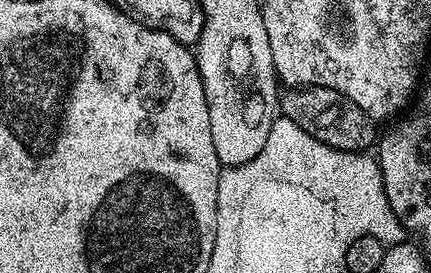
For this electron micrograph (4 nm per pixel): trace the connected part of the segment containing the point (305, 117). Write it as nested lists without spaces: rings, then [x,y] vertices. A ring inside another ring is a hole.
[[[289,86],[280,93],[279,112],[282,117],[295,126],[307,130],[311,138],[323,142],[337,152],[364,153],[378,143],[378,125],[366,112],[359,110],[351,98],[339,94],[339,90],[330,88],[310,88],[308,86]]]

